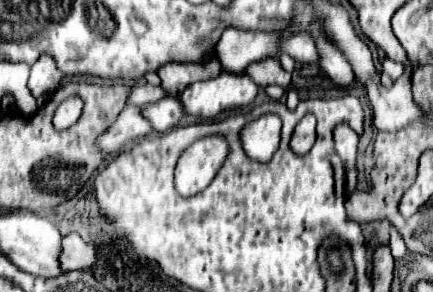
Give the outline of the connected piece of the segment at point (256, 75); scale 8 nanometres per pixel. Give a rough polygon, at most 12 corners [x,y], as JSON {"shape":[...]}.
{"shape":[[273,57],[245,69],[259,85],[283,85],[291,81]]}

